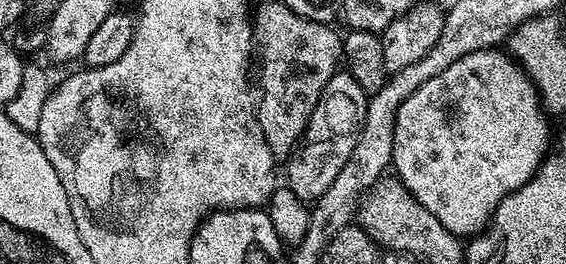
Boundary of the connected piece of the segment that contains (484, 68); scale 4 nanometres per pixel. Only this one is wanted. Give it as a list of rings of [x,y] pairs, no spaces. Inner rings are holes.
[[[486,46],[480,52],[473,52],[448,66],[436,78],[428,78],[420,90],[416,90],[398,108],[394,136],[394,154],[392,168],[397,179],[402,181],[412,196],[415,196],[428,211],[440,222],[440,226],[447,228],[452,235],[459,238],[474,236],[487,223],[491,223],[493,214],[498,208],[498,204],[510,192],[515,192],[520,186],[524,186],[533,179],[535,173],[543,167],[550,148],[550,124],[546,121],[548,117],[547,109],[544,107],[542,97],[538,91],[538,85],[531,79],[530,73],[522,66],[513,55],[505,56],[502,52],[497,52],[497,47]]]

